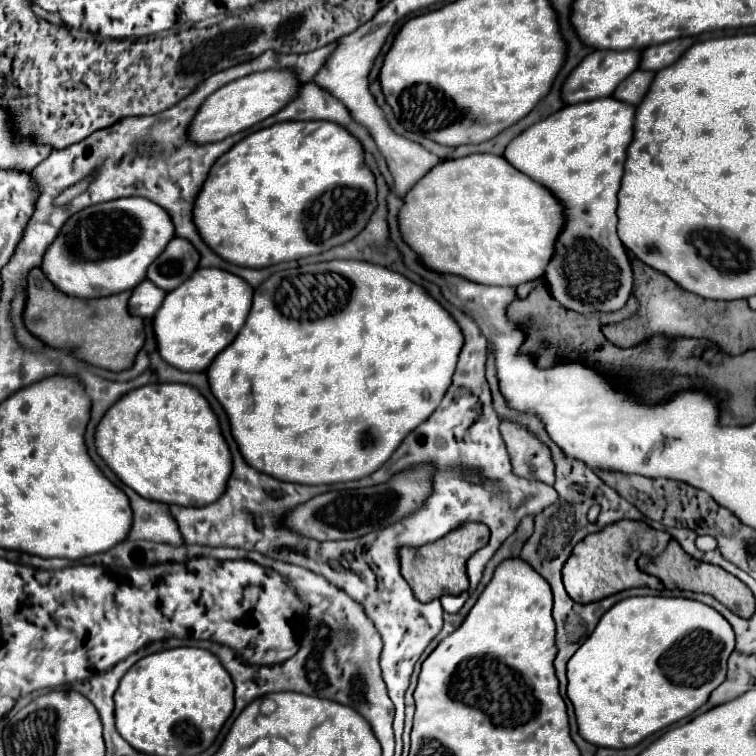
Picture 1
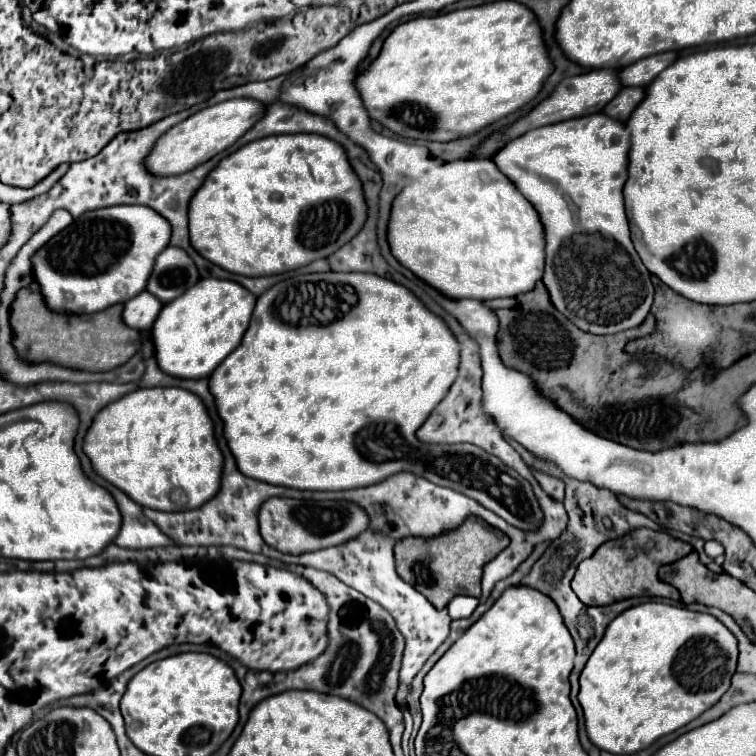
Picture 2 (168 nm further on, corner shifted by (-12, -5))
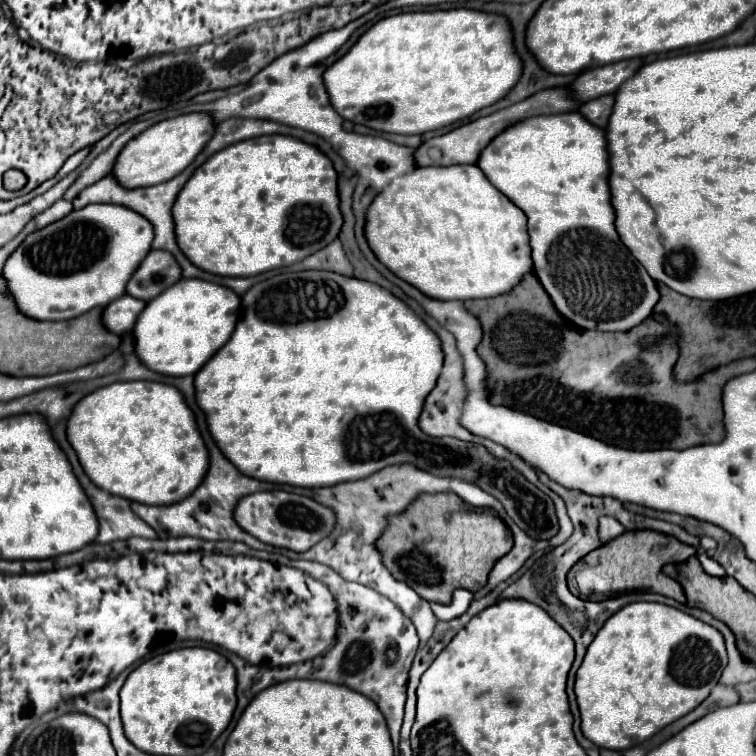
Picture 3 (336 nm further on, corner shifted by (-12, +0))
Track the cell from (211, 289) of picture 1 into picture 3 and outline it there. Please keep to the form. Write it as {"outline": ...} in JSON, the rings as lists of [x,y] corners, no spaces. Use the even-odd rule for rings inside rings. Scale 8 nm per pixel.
{"outline":[[[194,278],[180,280],[180,284],[174,284],[168,292],[150,300],[136,318],[136,356],[154,372],[166,376],[192,376],[228,342],[238,314],[240,298],[232,290]]]}

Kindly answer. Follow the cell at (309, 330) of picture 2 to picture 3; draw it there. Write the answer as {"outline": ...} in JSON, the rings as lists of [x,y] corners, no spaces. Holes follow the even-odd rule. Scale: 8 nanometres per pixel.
{"outline":[[[306,270],[306,272],[286,272],[272,276],[268,280],[262,280],[254,284],[244,296],[242,296],[242,318],[236,322],[236,328],[230,336],[230,340],[194,374],[194,388],[196,388],[196,402],[208,416],[208,430],[212,438],[216,440],[218,448],[224,452],[232,464],[244,472],[246,476],[252,476],[262,482],[272,482],[272,484],[290,484],[290,486],[302,486],[302,488],[320,488],[320,486],[334,486],[340,482],[348,480],[360,480],[364,476],[370,476],[378,468],[386,468],[392,464],[418,464],[418,468],[424,468],[436,476],[460,476],[464,480],[472,480],[480,484],[486,492],[492,492],[496,496],[508,516],[534,540],[550,540],[558,532],[558,518],[554,512],[552,500],[538,490],[534,484],[524,480],[514,468],[510,468],[508,462],[496,460],[488,454],[484,446],[470,444],[470,442],[460,442],[460,446],[454,444],[442,444],[446,440],[436,440],[420,432],[418,428],[418,416],[422,412],[424,400],[428,392],[436,386],[436,376],[440,374],[440,364],[442,364],[444,354],[440,352],[440,342],[436,340],[436,334],[428,330],[428,326],[396,296],[392,296],[388,290],[380,288],[378,284],[358,280],[358,278],[348,278],[336,272],[318,272],[318,270]]]}

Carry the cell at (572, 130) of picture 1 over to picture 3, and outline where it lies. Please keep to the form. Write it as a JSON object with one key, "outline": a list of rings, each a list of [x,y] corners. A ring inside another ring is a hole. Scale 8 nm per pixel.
{"outline":[[[580,112],[532,116],[520,124],[508,126],[500,136],[494,136],[492,144],[480,152],[476,166],[494,188],[498,188],[526,214],[534,274],[566,320],[582,330],[624,332],[650,316],[658,302],[656,282],[620,244],[616,226],[612,224],[614,212],[608,196],[608,152],[604,130],[592,128]]]}

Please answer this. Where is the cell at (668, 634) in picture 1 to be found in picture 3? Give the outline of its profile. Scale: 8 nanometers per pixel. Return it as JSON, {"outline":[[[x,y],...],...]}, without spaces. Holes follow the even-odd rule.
{"outline":[[[634,602],[624,606],[608,624],[600,628],[596,640],[588,646],[582,666],[576,674],[576,700],[582,718],[584,736],[600,748],[626,750],[630,744],[654,736],[664,726],[692,712],[710,690],[718,684],[722,670],[728,664],[722,634],[700,622],[698,618],[656,602]]]}

